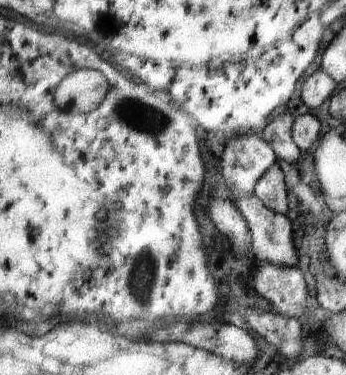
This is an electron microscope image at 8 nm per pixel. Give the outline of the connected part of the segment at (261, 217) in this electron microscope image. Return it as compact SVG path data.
M237 192L234 202L250 229L255 260L269 260L276 266L297 265L289 219L267 209L253 193L244 196L243 192Z

